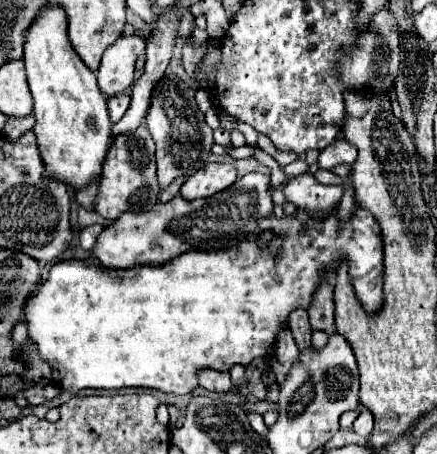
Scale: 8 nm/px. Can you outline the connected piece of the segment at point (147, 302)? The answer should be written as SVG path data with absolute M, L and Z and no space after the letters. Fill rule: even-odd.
M355 207L345 223L339 223L337 219L337 209L333 209L327 217L311 217L307 211L297 209L293 215L285 215L281 221L275 217L275 213L259 219L259 229L255 235L247 235L243 243L237 243L237 249L213 249L213 251L185 251L177 259L171 259L169 263L161 265L139 265L131 269L119 269L119 271L107 271L103 265L89 265L87 261L61 261L51 267L49 279L37 287L35 295L27 301L25 307L25 317L29 323L29 337L37 343L41 357L53 367L53 379L55 383L69 391L69 393L79 393L83 389L125 389L125 387L153 387L165 393L175 393L175 395L189 395L199 387L197 373L201 369L215 369L215 371L229 371L233 365L243 365L247 367L253 359L265 357L267 349L277 341L277 335L281 329L289 327L289 313L295 309L309 309L313 301L315 289L325 281L325 273L341 265L343 261L349 265L349 277L351 285L355 289L355 295L369 315L379 311L383 307L383 241L381 241L381 229L373 213ZM265 231L271 231L275 237L281 237L281 259L277 261L275 253L269 253L269 249L263 251L259 247L259 239Z

